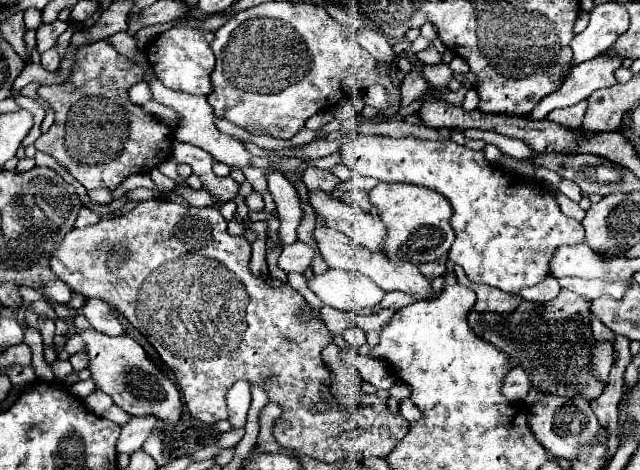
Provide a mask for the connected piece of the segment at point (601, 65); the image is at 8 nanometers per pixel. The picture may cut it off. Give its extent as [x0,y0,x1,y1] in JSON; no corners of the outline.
[527,54,621,120]

